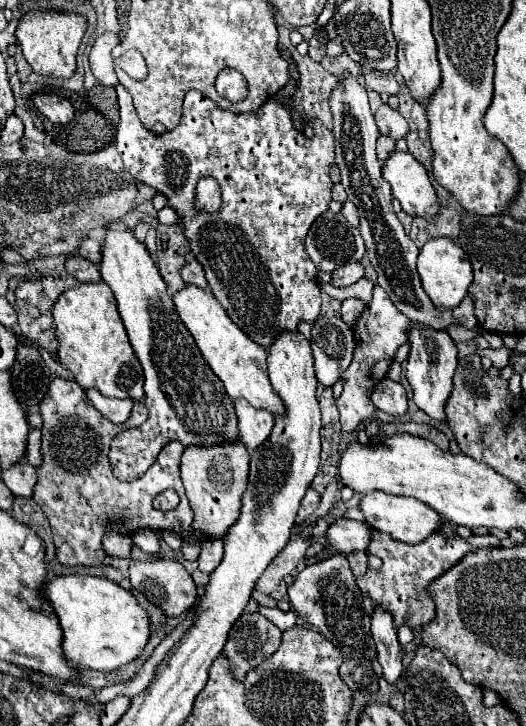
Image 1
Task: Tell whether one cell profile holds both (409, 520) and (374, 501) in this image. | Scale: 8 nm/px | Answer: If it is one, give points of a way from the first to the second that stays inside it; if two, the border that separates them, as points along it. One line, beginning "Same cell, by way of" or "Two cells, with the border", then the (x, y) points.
Same cell, by way of (393, 513)

